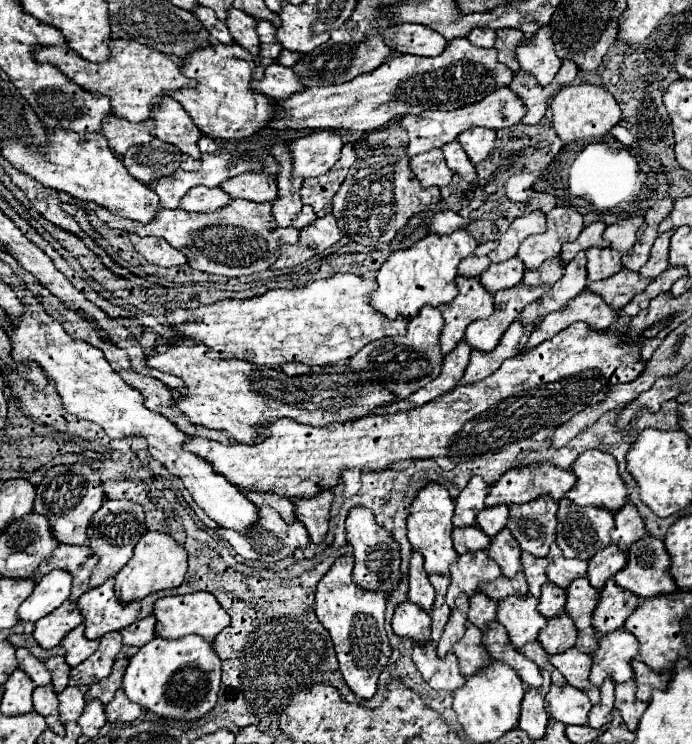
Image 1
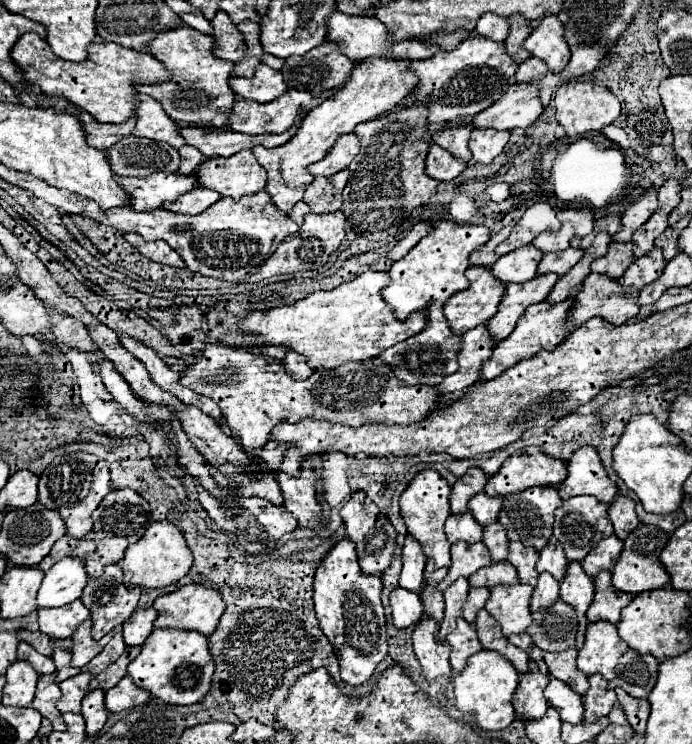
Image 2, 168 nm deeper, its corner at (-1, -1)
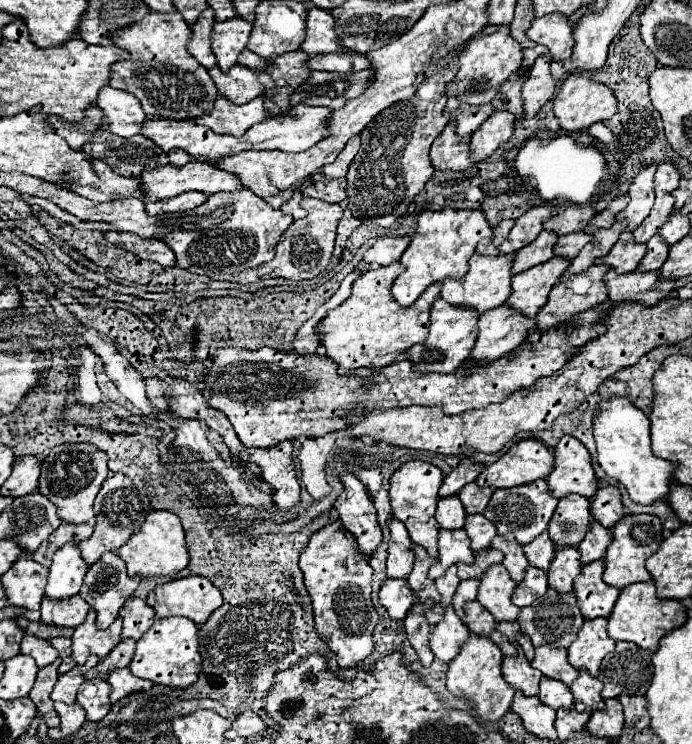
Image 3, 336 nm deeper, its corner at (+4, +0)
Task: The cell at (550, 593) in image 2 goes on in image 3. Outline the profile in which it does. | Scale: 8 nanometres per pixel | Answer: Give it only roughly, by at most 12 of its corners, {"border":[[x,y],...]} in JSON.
{"border":[[528,567],[512,603],[528,607],[548,589],[546,573]]}

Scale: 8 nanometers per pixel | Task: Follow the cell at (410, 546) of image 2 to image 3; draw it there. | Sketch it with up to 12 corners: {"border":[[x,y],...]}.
{"border":[[388,519],[390,541],[386,571],[404,579],[414,553],[402,521]]}

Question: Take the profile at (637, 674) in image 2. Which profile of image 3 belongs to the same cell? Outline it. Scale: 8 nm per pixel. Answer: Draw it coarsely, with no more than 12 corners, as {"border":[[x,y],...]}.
{"border":[[616,643],[598,679],[602,697],[644,695],[650,651]]}

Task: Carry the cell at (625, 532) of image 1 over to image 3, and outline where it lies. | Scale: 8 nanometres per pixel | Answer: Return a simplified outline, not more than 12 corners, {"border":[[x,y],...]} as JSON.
{"border":[[598,487],[590,511],[610,529],[624,517],[620,489]]}

